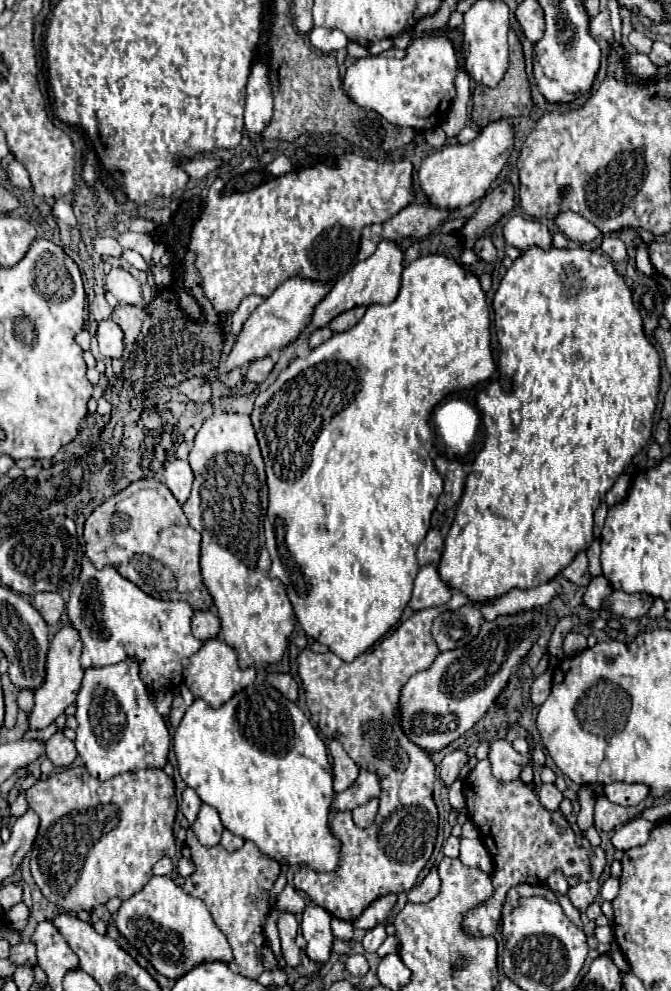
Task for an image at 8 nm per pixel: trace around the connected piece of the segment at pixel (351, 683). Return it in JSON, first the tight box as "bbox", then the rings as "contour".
{"bbox":[294,591,466,921],"contour":[[[454,591],[450,603],[412,613],[392,635],[384,637],[372,651],[358,655],[352,663],[342,661],[330,651],[314,653],[312,649],[304,649],[298,655],[306,703],[312,719],[318,719],[318,729],[328,739],[340,739],[350,757],[364,757],[362,765],[370,765],[372,771],[378,769],[382,781],[376,825],[360,829],[354,825],[350,811],[332,813],[332,831],[342,843],[342,867],[332,873],[302,867],[294,875],[294,887],[336,919],[354,921],[376,897],[390,891],[410,891],[432,855],[438,829],[438,811],[432,799],[436,765],[426,751],[404,735],[396,707],[402,685],[414,673],[428,669],[440,653],[430,635],[432,621],[442,611],[458,609],[466,603],[466,595]]]}

